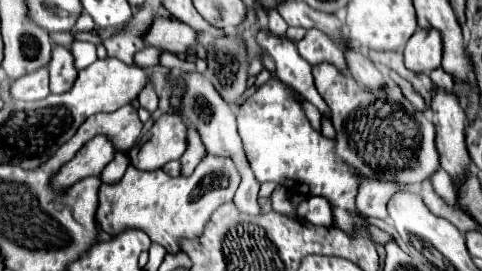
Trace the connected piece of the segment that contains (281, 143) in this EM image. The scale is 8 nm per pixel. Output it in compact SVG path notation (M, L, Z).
M334 64L312 66L312 76L314 76L320 96L330 106L336 138L326 138L318 130L314 130L302 110L302 102L294 97L290 86L284 86L280 80L272 78L266 84L262 84L242 104L242 108L236 114L238 116L238 132L244 142L244 150L250 160L254 178L260 184L262 182L282 184L288 192L298 190L300 194L326 198L332 206L332 218L334 218L336 228L342 228L348 236L354 236L356 232L366 230L370 240L374 240L374 244L384 246L384 244L392 242L394 236L372 226L370 222L366 222L354 206L354 198L358 192L358 174L376 176L380 180L390 180L394 184L406 184L406 186L414 184L412 178L420 178L420 184L424 180L432 178L432 174L440 166L440 156L438 156L438 150L434 144L434 136L436 136L434 124L420 110L412 108L412 104L402 96L398 86L386 86L386 88L382 88L382 92L366 92L366 88L362 88L352 76L338 72L338 68L334 68Z

